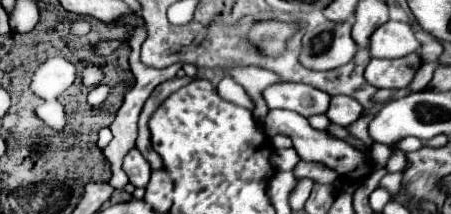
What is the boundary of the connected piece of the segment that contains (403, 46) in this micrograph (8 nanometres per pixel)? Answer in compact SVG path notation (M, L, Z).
M386 22L370 38L372 58L394 59L412 54L420 48L410 24L406 22Z

